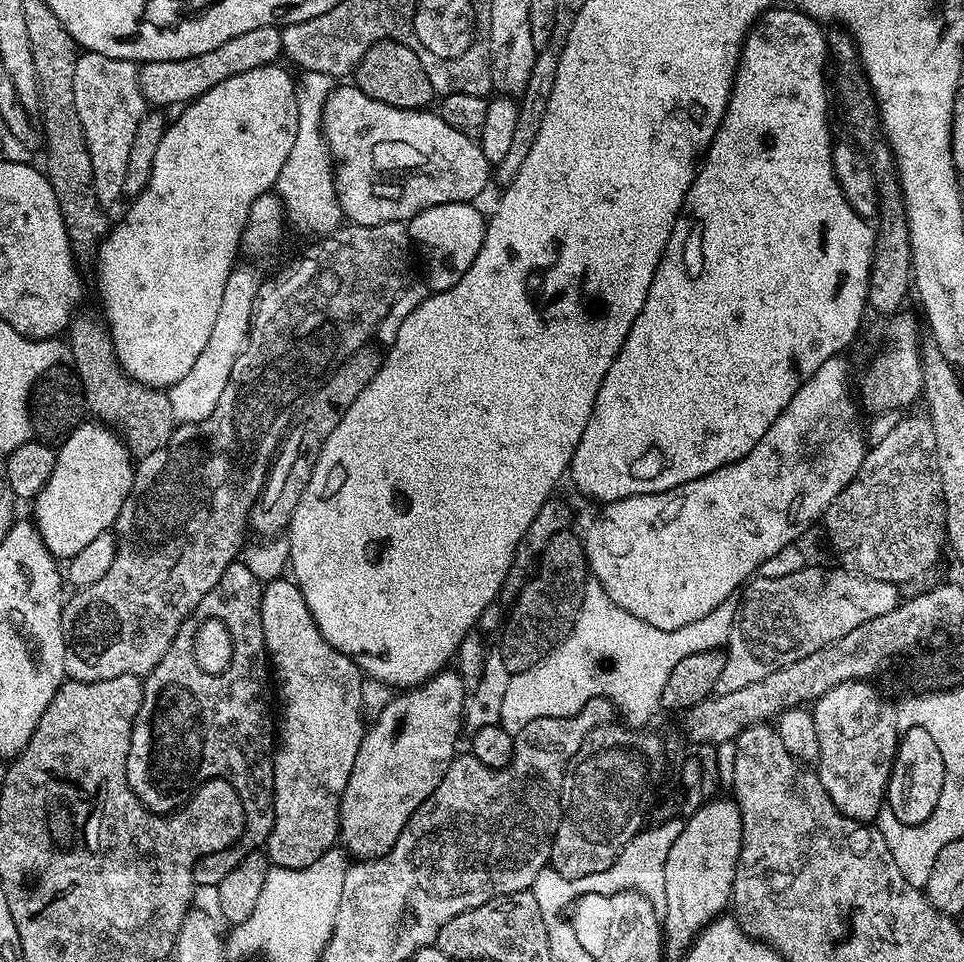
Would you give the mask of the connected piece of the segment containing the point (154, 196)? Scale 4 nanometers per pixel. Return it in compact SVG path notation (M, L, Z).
M279 63L258 66L258 70L246 70L246 74L234 74L234 78L226 78L226 82L218 82L206 94L183 109L184 112L176 121L172 120L162 134L162 142L158 142L158 150L154 150L154 162L150 170L148 185L135 197L136 200L128 208L128 217L120 225L113 227L100 244L95 257L96 288L100 291L100 304L104 307L102 319L108 325L108 333L112 335L114 350L118 362L138 382L150 384L153 388L167 389L178 382L194 366L198 354L206 346L210 333L214 330L214 321L222 303L222 289L226 287L226 278L237 267L236 255L242 252L244 228L250 218L251 207L260 195L271 193L276 187L278 174L282 174L282 166L294 146L294 137L298 135L298 98L296 97L296 80Z

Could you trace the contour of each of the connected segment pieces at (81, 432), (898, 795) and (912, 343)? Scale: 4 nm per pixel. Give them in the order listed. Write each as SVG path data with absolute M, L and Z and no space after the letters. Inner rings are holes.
M103 422L79 424L57 451L54 474L31 505L30 516L46 550L60 562L71 560L78 550L86 550L98 534L115 525L133 479L134 457L119 435Z
M922 726L903 729L902 735L896 746L896 757L892 763L892 773L888 779L887 807L892 809L892 815L898 817L903 824L921 824L934 814L934 806L938 806L938 794L942 794L944 781L944 763L942 750L938 750L938 742Z
M896 314L891 317L892 325L888 328L889 344L885 346L884 352L877 354L877 364L872 364L865 370L860 388L858 384L859 403L872 412L892 412L895 408L904 408L915 400L919 401L924 390L921 345L916 344L915 336L916 320L912 316L904 315Z

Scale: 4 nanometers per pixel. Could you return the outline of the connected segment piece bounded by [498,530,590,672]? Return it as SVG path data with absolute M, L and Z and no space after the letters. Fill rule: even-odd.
M572 530L559 532L554 534L554 538L550 538L550 542L546 542L532 577L528 579L528 585L521 590L520 595L516 598L516 603L511 605L503 621L502 631L499 633L501 636L498 650L502 654L502 662L506 662L506 670L511 672L530 670L530 666L546 658L546 654L553 652L572 633L576 615L582 606L584 587L590 579L588 556L584 552L583 539L579 535L575 536L574 533L575 531Z

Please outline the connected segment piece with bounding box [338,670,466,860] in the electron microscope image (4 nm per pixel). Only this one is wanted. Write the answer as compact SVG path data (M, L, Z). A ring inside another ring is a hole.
M445 670L419 688L393 695L386 710L375 717L376 725L365 731L350 782L340 799L338 840L353 857L375 860L388 853L418 806L434 794L458 752L456 739L464 728L465 699L460 673Z

